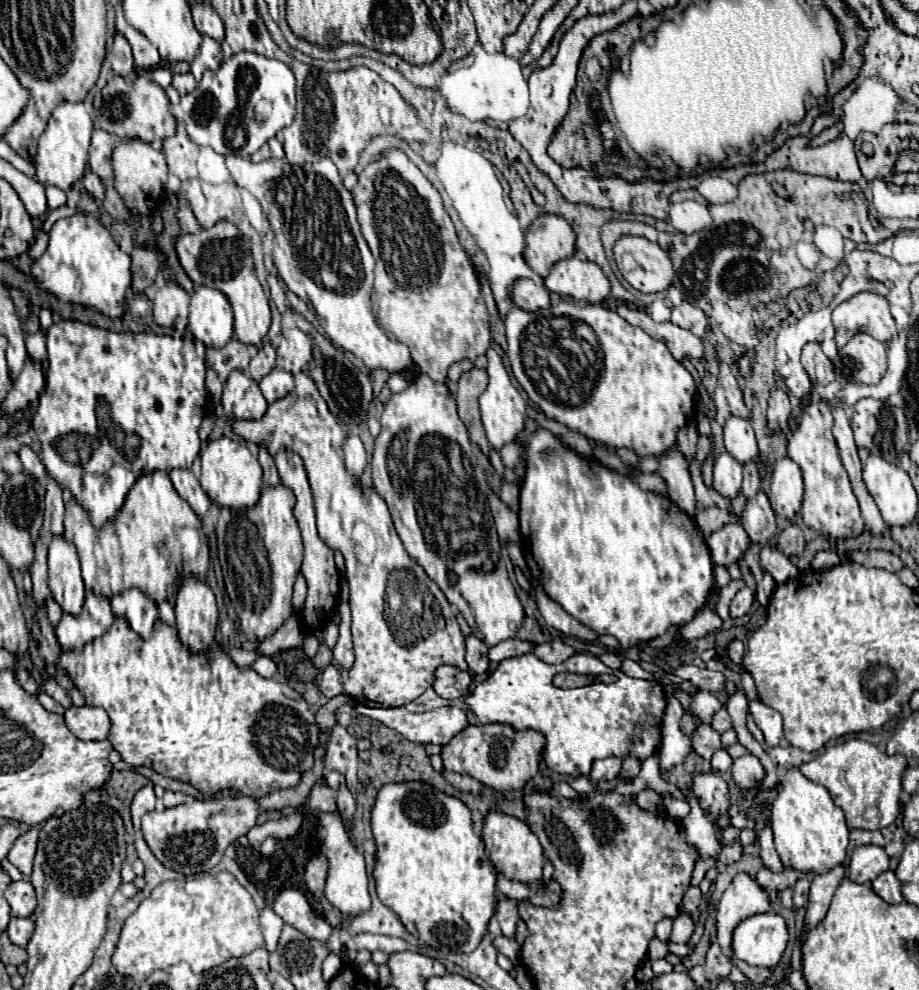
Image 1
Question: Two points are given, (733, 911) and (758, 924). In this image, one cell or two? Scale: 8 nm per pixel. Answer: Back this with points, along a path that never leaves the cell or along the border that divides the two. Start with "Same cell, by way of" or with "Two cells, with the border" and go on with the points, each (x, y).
Two cells, with the border (733, 959), (731, 943), (734, 926), (737, 926), (738, 922), (742, 921), (742, 918), (768, 913), (774, 909)

